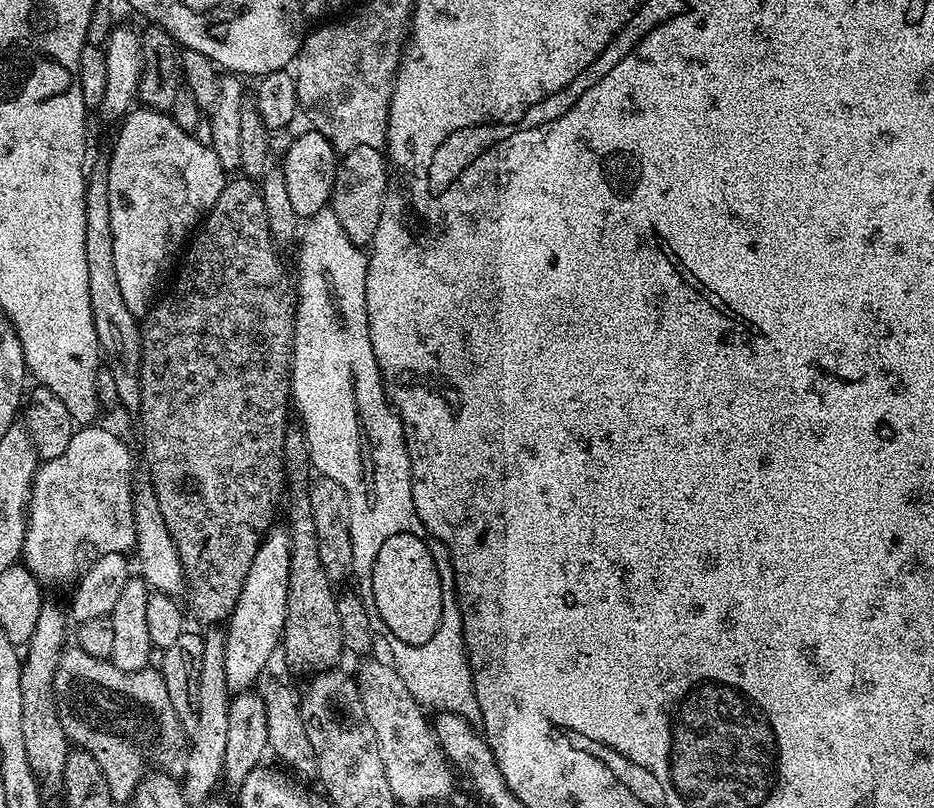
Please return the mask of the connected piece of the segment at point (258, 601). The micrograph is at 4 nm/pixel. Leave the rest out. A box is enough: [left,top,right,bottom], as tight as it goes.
[224,526,290,693]

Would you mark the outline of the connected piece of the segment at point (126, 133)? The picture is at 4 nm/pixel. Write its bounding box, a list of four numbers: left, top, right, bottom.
[106,106,226,318]

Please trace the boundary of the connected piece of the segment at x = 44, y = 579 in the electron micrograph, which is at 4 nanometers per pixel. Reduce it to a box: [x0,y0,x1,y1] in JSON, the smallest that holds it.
[22,426,136,585]

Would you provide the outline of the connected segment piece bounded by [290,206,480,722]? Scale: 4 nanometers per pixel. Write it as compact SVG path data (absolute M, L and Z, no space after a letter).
M331 206L318 210L318 214L303 221L302 231L298 236L299 244L300 280L298 276L296 329L292 335L290 400L294 405L295 415L296 412L300 415L299 423L304 429L311 467L321 476L334 478L334 482L338 482L338 486L346 490L346 498L350 498L350 538L354 546L352 571L360 583L358 595L364 600L373 633L383 641L392 655L392 667L396 669L402 682L406 682L406 690L414 694L421 706L433 713L453 712L463 720L479 721L480 707L474 694L472 667L468 664L468 654L464 650L464 624L460 620L456 592L448 592L448 616L444 616L444 628L436 632L436 640L432 640L428 648L400 648L400 644L396 644L396 636L388 636L388 624L384 624L384 620L376 616L370 578L368 572L364 572L364 568L372 564L372 556L376 556L376 548L380 548L380 540L384 540L384 536L392 536L392 532L416 532L416 536L425 536L428 533L426 526L422 526L418 518L418 510L414 510L412 467L404 441L404 424L384 395L384 380L374 358L374 346L370 346L366 310L368 257L365 249L354 246L354 242L346 238L346 230L342 230L338 218L334 218Z

